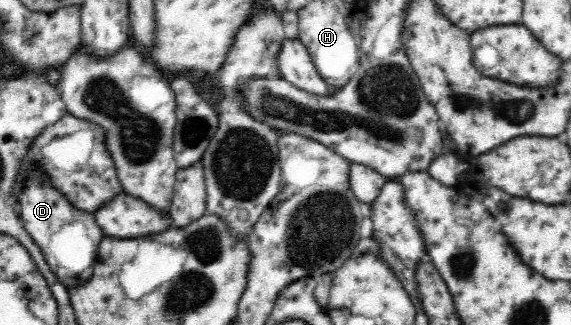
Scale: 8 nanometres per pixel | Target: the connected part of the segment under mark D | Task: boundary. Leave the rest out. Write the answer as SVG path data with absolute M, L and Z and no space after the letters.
M34 161L29 166L21 184L21 191L17 194L17 204L26 231L30 233L34 242L40 247L54 275L58 276L58 279L68 288L88 282L90 276L92 276L94 262L96 262L98 243L106 237L106 230L98 225L95 213L76 208L56 185L52 185L50 176L46 175L46 169L44 169L42 161Z

